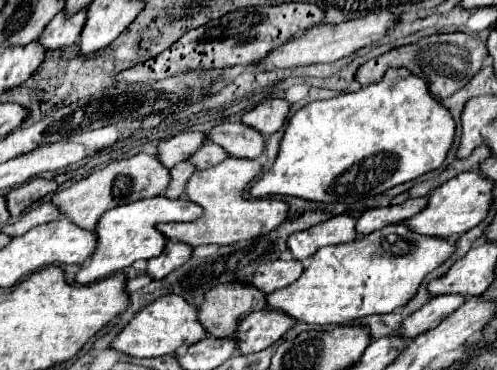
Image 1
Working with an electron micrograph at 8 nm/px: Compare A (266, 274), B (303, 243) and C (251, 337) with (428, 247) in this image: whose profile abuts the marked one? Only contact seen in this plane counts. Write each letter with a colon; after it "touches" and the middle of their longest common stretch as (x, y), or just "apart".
A: touches (289, 284)
B: touches (329, 245)
C: touches (283, 312)

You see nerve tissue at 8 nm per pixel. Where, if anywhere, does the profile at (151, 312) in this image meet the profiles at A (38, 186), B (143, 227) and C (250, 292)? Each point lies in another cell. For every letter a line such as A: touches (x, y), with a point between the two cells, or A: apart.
A: apart
B: apart
C: touches (201, 322)

